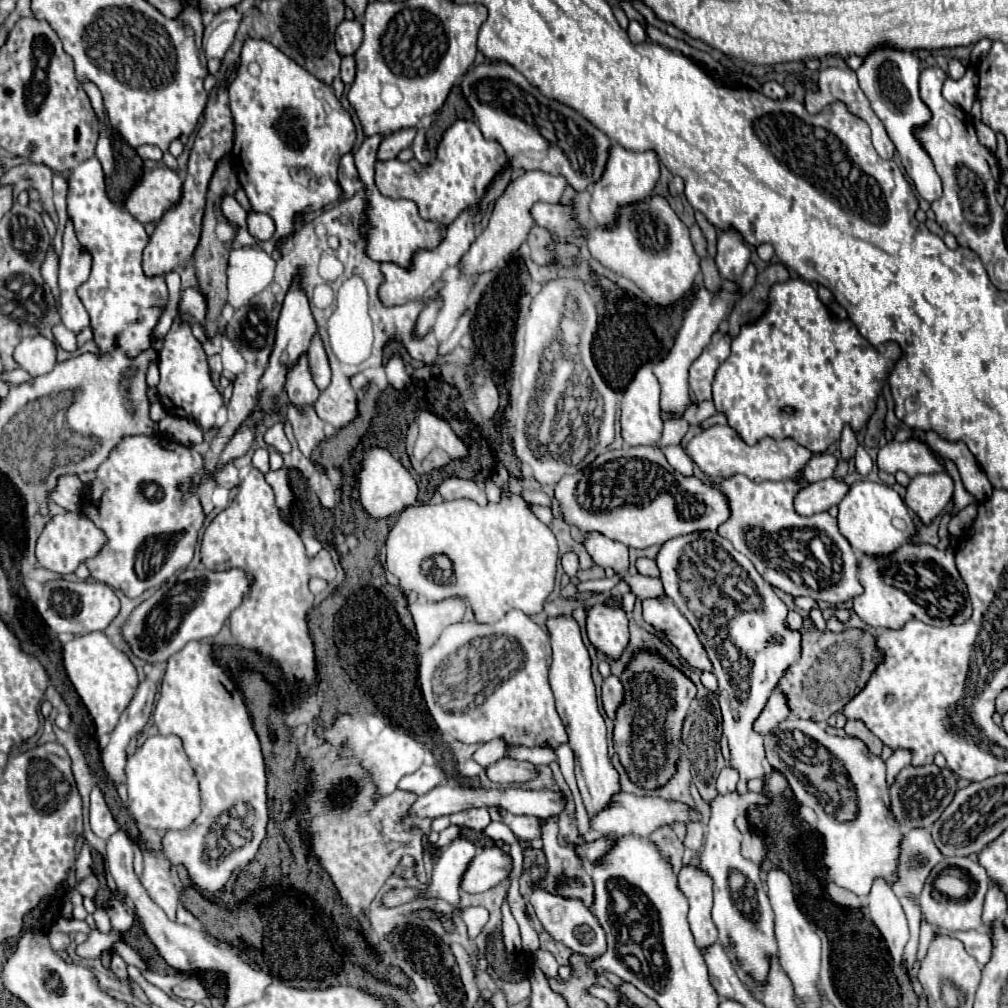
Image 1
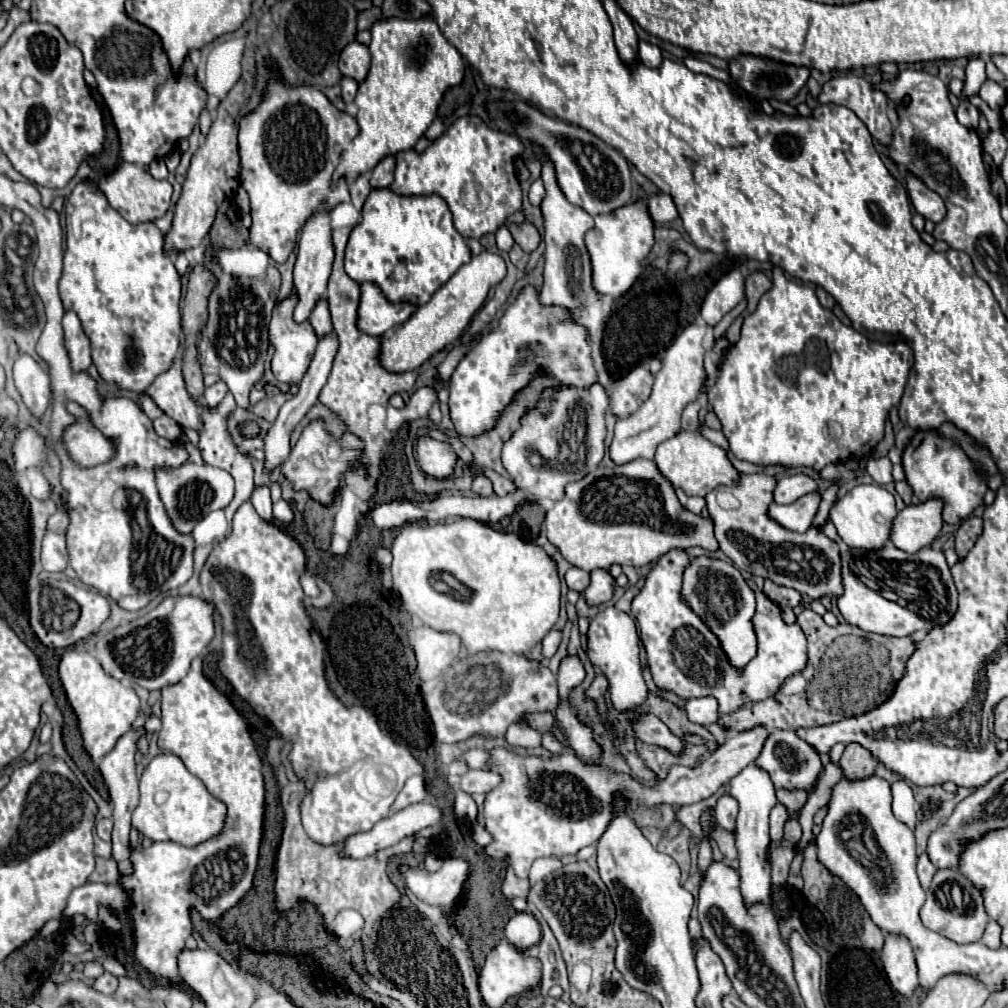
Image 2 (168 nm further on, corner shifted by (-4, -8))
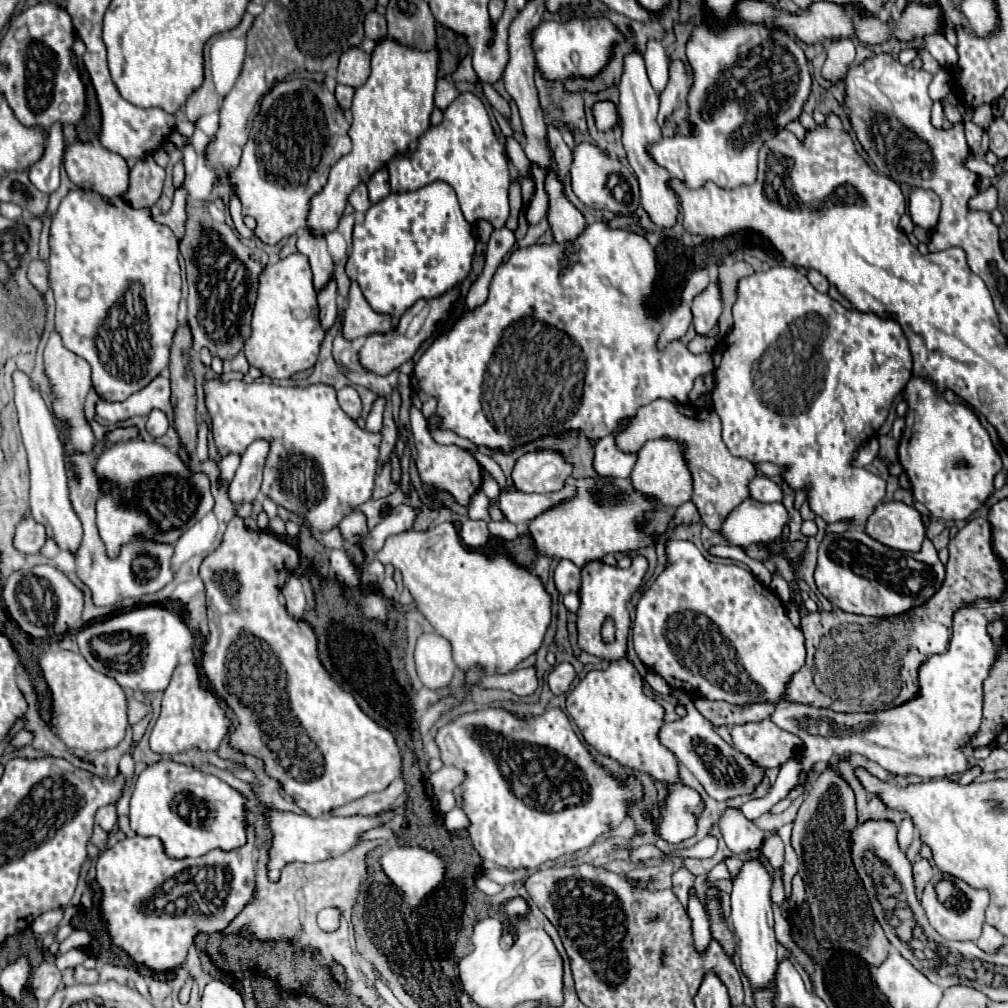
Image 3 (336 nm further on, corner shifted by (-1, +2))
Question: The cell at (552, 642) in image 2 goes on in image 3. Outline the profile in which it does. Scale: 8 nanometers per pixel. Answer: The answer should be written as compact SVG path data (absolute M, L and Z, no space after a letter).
M525 668L517 670L513 676L505 674L495 674L489 676L487 680L481 680L481 688L501 688L501 690L511 690L517 696L531 696L539 686L537 680L537 668Z

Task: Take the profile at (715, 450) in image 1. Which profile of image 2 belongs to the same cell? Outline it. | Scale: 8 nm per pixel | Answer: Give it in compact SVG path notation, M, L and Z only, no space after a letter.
M678 432L676 436L664 440L654 456L660 474L674 486L682 488L686 496L706 496L718 486L732 486L738 482L738 470L728 462L726 452L700 436L698 432Z

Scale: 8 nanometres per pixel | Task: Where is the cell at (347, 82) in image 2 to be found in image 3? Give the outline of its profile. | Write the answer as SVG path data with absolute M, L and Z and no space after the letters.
M337 84L337 90L335 90L335 96L337 96L337 102L343 110L349 110L351 108L351 100L353 100L353 88L351 86L345 86L345 84Z

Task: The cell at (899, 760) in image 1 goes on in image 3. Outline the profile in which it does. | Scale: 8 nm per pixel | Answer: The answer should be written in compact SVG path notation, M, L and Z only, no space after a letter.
M905 816L903 822L899 824L899 838L897 838L899 840L899 846L903 850L909 848L911 840L913 840L913 834L915 834L915 824L913 824L913 820L909 816Z

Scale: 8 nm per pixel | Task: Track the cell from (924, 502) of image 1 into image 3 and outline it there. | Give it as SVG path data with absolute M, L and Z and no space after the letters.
M887 502L875 508L865 524L865 532L889 548L917 552L927 528L915 506L907 506L905 502Z

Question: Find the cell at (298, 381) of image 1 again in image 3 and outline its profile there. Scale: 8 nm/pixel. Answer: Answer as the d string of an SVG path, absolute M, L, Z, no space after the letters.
M295 252L265 266L259 278L259 296L253 310L253 332L245 342L249 364L257 366L269 378L291 378L297 372L313 368L319 356L319 346L325 338L317 312L317 294L313 290L307 256Z

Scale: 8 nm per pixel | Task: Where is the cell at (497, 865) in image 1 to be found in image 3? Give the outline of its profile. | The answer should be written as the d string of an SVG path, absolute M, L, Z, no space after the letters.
M391 846L381 858L385 874L403 890L405 902L409 904L419 904L441 884L445 864L445 858L437 852L411 846Z

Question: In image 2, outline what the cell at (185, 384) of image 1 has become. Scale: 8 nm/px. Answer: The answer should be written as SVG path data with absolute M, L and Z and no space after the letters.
M176 358L174 366L166 372L160 374L144 392L154 400L154 404L174 418L182 428L192 428L200 430L200 402L194 402L190 394L184 388L184 378L182 378L182 360Z

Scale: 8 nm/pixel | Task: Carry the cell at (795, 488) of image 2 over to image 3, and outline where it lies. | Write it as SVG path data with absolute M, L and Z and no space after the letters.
M757 476L755 480L751 480L749 490L751 490L751 498L755 498L759 502L781 502L783 500L781 486L775 484L767 476Z

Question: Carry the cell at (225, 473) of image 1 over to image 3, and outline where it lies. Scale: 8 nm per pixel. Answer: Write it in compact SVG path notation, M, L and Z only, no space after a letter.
M129 440L115 444L97 458L95 472L101 480L113 482L111 492L97 502L97 528L109 556L117 556L119 546L135 534L173 544L215 506L209 476L191 470L179 454L159 442Z

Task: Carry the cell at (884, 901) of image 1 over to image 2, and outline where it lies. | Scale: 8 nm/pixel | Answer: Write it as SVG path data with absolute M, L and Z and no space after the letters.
M886 934L886 946L882 948L880 962L890 986L906 998L914 996L914 992L918 990L918 970L914 952L910 950L906 938L890 938L890 934Z

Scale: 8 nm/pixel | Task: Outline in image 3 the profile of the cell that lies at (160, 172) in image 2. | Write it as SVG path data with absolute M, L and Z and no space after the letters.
M141 158L133 168L131 168L131 182L125 200L133 208L143 208L143 206L153 206L161 194L163 180L165 180L165 170L151 158Z

